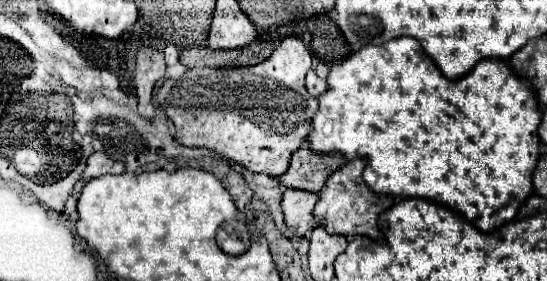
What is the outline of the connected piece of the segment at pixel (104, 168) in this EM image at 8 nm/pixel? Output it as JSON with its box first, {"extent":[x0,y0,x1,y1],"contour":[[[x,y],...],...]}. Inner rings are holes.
{"extent":[80,152,124,180],"contour":[[[94,152],[88,158],[80,180],[92,180],[92,178],[98,178],[104,174],[120,174],[120,172],[124,172],[124,162],[114,162],[104,152]]]}

